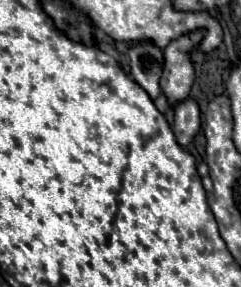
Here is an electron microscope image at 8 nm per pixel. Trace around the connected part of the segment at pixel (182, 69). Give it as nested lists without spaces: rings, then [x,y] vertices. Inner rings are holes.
[[[191,32],[171,42],[165,48],[165,68],[163,68],[159,86],[171,106],[183,102],[189,96],[189,90],[195,78],[189,54],[197,48],[201,38],[203,38],[203,32]]]

